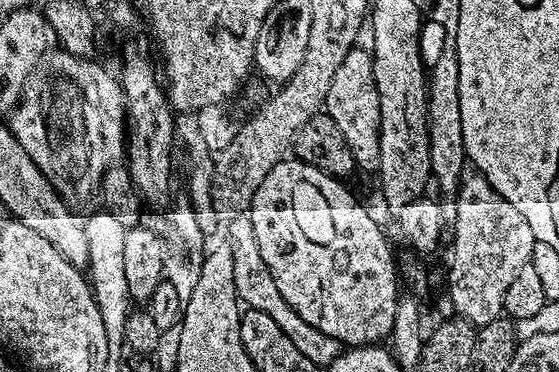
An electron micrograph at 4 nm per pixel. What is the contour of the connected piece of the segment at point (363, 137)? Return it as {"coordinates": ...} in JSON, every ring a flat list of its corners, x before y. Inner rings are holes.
{"coordinates":[[356,45,348,57,344,57,340,69,336,69,336,77,332,77,324,111,336,121,340,133,344,133,355,164,361,170,363,167,370,173,377,172,380,165,380,93,374,76,374,56,367,48,365,51,362,45]]}

